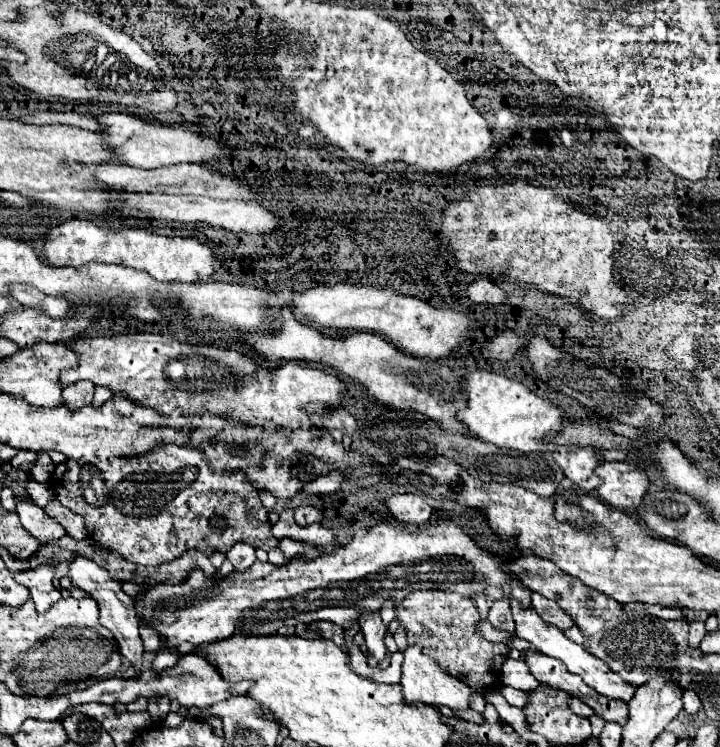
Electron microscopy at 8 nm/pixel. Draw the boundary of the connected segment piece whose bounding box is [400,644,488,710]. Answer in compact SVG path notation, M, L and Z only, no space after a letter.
M420 644L408 646L404 650L400 684L404 688L404 698L408 702L424 702L424 704L432 704L432 706L448 706L448 708L454 708L454 710L468 710L472 694L486 694L488 692L488 688L474 690L466 682L462 682L460 678L456 678L456 676L444 672L442 668L438 668L432 658L422 654L422 646Z

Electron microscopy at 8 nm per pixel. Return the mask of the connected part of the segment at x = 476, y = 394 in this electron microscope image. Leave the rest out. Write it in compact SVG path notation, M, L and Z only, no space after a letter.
M486 370L472 372L464 380L462 388L466 392L468 406L464 410L458 410L456 418L480 440L500 448L512 448L520 452L554 452L560 448L564 450L564 454L568 454L570 450L568 446L554 446L544 442L544 436L550 430L552 432L562 430L562 420L566 418L564 412L558 410L554 402L536 396L520 382L508 380L502 374L486 372Z

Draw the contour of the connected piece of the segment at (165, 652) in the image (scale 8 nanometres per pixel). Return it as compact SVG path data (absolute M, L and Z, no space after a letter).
M160 648L154 662L152 662L152 668L156 670L164 670L168 666L174 666L178 662L178 656L180 652L178 650L170 650L170 648Z

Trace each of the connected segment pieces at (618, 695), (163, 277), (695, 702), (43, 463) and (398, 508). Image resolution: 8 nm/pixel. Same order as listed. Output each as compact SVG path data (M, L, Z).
M510 596L510 606L512 606L512 616L514 616L514 622L516 622L516 636L518 636L518 638L528 640L528 642L530 642L532 646L536 646L542 654L548 654L548 656L552 656L552 658L562 660L568 670L572 670L574 674L580 674L582 680L584 680L588 686L592 686L596 692L600 692L602 696L612 698L612 700L630 702L632 694L636 692L636 686L626 684L618 674L614 674L614 672L608 668L608 664L604 664L600 658L592 656L592 654L590 654L588 650L584 650L580 644L568 640L568 638L562 634L562 630L558 630L558 628L552 626L552 624L546 624L546 622L536 614L534 608L522 610L520 604L518 604L512 596Z
M72 218L64 224L52 228L46 238L44 258L52 266L72 266L82 268L90 262L102 264L120 264L130 266L134 270L144 270L152 278L160 282L180 280L180 282L204 282L210 280L214 274L214 266L218 264L218 256L198 242L198 238L184 238L184 236L160 236L150 228L102 228L94 220L80 220Z
M684 690L684 694L682 694L682 702L684 702L684 710L688 712L688 714L696 714L698 710L700 710L700 698L696 696L696 692L694 690Z
M46 452L38 454L38 458L36 458L36 462L34 462L32 470L30 470L30 476L36 478L38 482L48 482L52 472L54 472L54 462L50 460L50 456Z
M396 494L386 504L392 516L404 524L424 524L432 516L432 506L420 494Z

